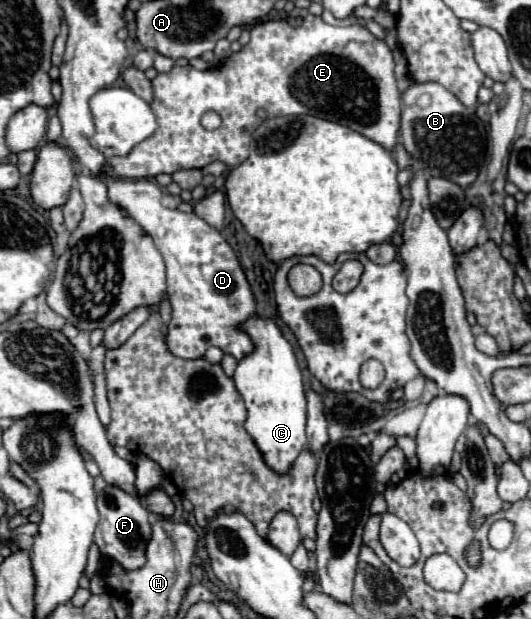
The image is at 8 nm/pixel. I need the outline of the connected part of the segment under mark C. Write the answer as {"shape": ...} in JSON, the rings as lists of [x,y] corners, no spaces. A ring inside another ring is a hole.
{"shape":[[[249,319],[241,325],[249,331],[255,351],[247,355],[239,365],[233,377],[237,391],[241,393],[247,407],[245,429],[255,441],[257,449],[263,453],[263,461],[269,469],[279,475],[287,475],[297,455],[307,449],[305,423],[307,423],[307,399],[303,377],[293,353],[293,347],[283,337],[275,321],[267,319]]]}

